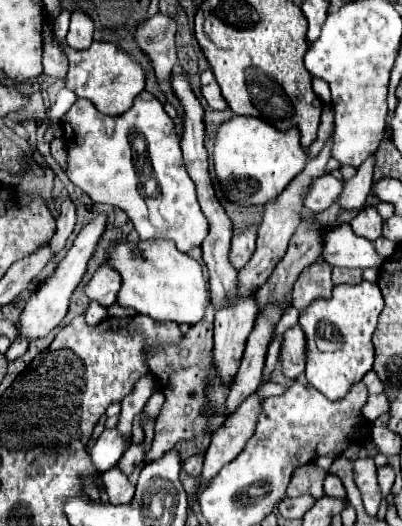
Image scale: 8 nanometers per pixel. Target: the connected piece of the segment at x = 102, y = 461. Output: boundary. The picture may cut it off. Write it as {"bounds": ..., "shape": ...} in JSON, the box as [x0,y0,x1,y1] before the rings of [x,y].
{"bounds":[90,428,126,474],"shape":[[[112,428],[112,430],[104,430],[100,434],[100,438],[96,440],[96,444],[90,448],[90,458],[94,468],[102,474],[106,470],[110,470],[122,456],[122,452],[126,450],[124,440],[120,438],[120,434]]]}

